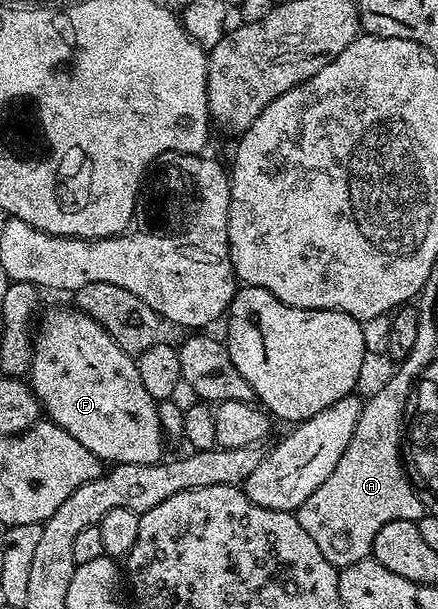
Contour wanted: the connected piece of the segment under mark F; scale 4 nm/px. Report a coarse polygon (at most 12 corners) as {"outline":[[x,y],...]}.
{"outline":[[40,316],[27,382],[102,464],[162,462],[158,400],[91,317]]}

